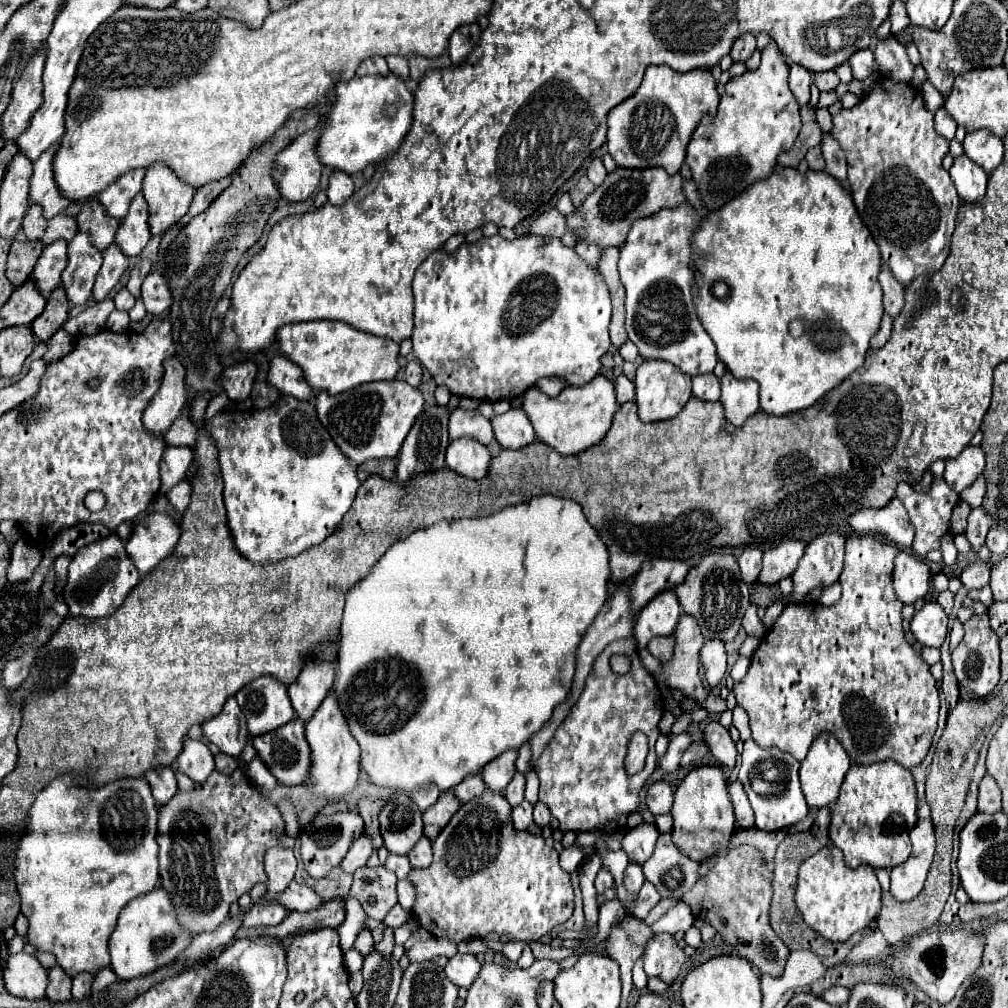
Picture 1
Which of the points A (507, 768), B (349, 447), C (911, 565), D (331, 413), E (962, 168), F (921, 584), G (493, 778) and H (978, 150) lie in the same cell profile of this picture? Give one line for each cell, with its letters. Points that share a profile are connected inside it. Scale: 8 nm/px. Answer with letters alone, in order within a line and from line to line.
A G
B D
C F
E
H

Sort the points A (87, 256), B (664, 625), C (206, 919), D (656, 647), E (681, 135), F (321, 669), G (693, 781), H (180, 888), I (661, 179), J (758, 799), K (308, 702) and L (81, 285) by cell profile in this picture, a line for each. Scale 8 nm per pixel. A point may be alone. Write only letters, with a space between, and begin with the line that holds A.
A L
B
C H
D
E
F K
G
I
J

